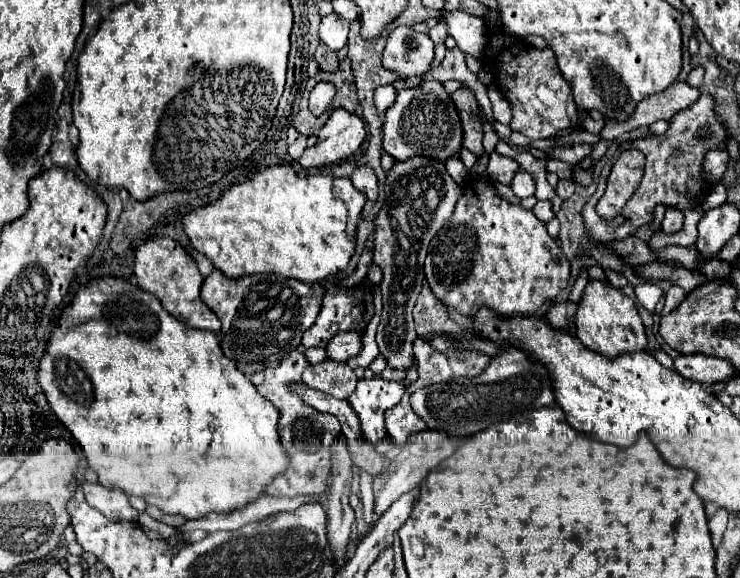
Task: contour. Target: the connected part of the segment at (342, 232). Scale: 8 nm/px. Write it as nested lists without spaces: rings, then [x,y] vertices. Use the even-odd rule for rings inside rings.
[[[277,165],[257,173],[245,183],[233,185],[215,203],[191,211],[183,219],[183,231],[191,239],[195,251],[205,255],[229,279],[255,273],[277,273],[313,285],[347,269],[355,253],[357,223],[361,221],[365,201],[365,195],[361,195],[347,177],[319,173],[307,179],[297,175],[291,165]]]

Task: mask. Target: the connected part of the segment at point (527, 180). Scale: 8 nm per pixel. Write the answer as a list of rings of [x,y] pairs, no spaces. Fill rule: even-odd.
[[[517,171],[513,181],[511,181],[511,189],[519,199],[525,199],[525,197],[531,197],[535,193],[535,181],[529,173]]]

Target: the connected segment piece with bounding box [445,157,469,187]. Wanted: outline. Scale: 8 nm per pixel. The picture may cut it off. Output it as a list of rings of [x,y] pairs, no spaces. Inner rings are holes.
[[[453,157],[453,159],[447,159],[447,173],[451,175],[451,179],[453,181],[457,181],[461,187],[465,185],[465,181],[467,181],[467,175],[469,175],[469,171],[465,169],[465,165],[457,159],[457,157]]]

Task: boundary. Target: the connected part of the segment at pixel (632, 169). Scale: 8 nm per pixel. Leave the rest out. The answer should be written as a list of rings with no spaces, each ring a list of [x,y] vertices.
[[[623,151],[611,169],[605,195],[597,203],[597,215],[601,215],[603,219],[615,219],[617,211],[625,207],[625,203],[633,197],[633,191],[637,191],[643,169],[645,157],[641,155],[641,151]]]

